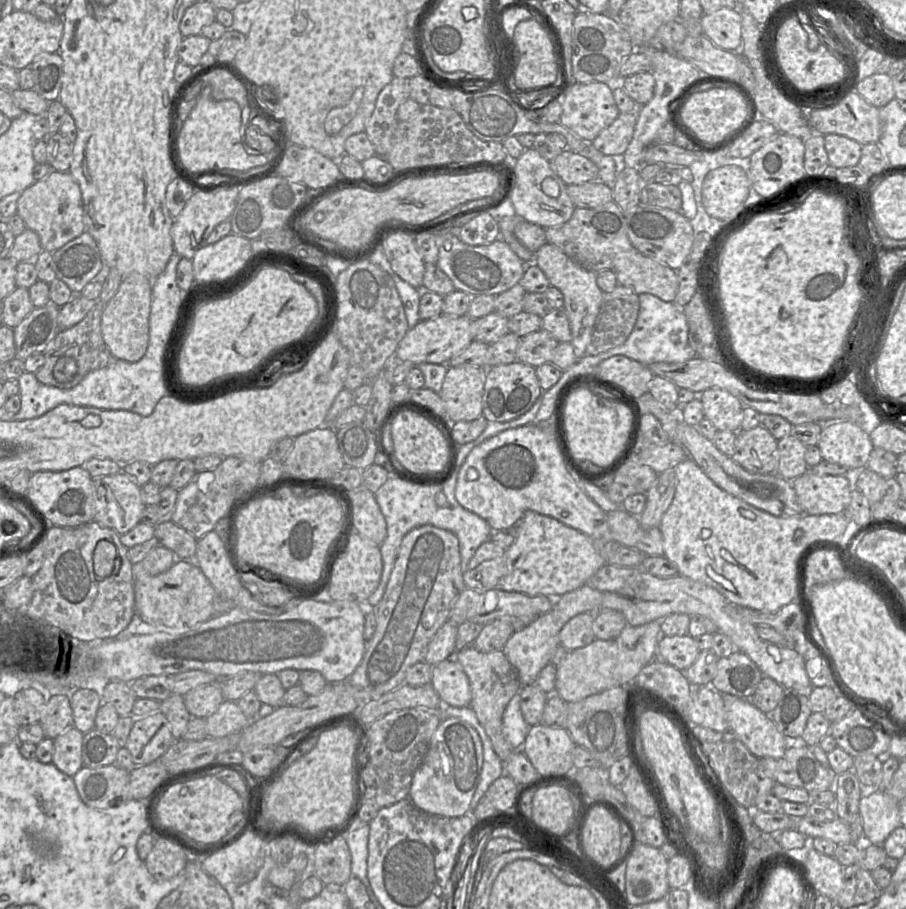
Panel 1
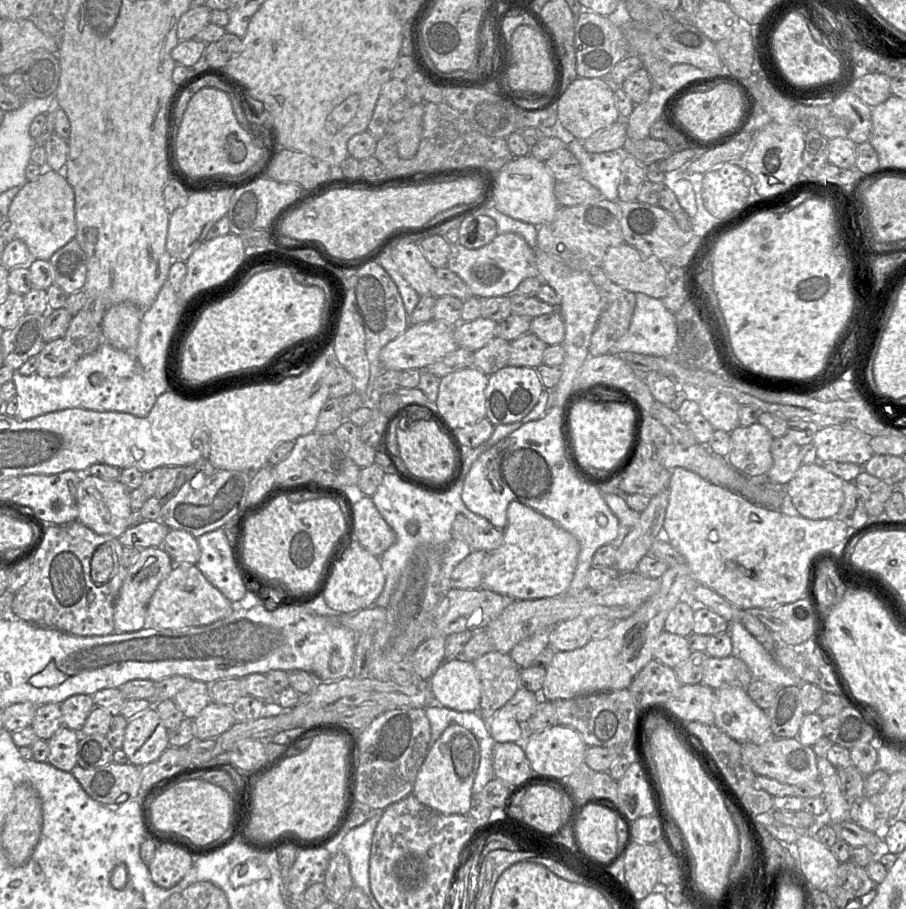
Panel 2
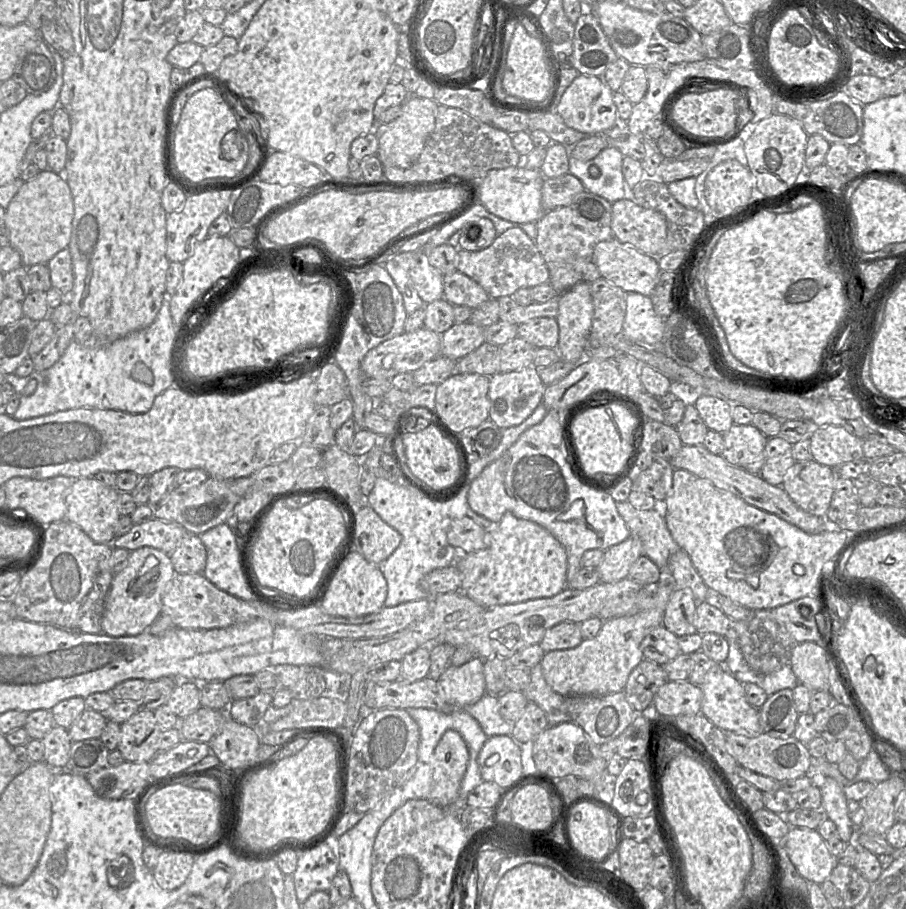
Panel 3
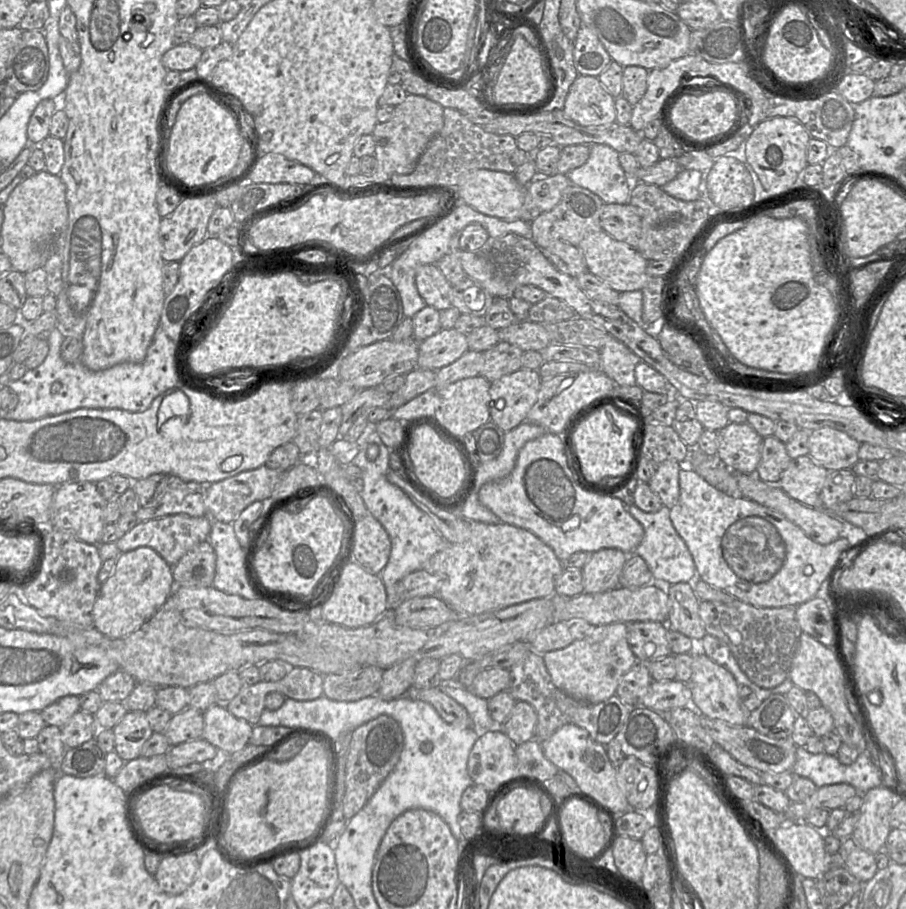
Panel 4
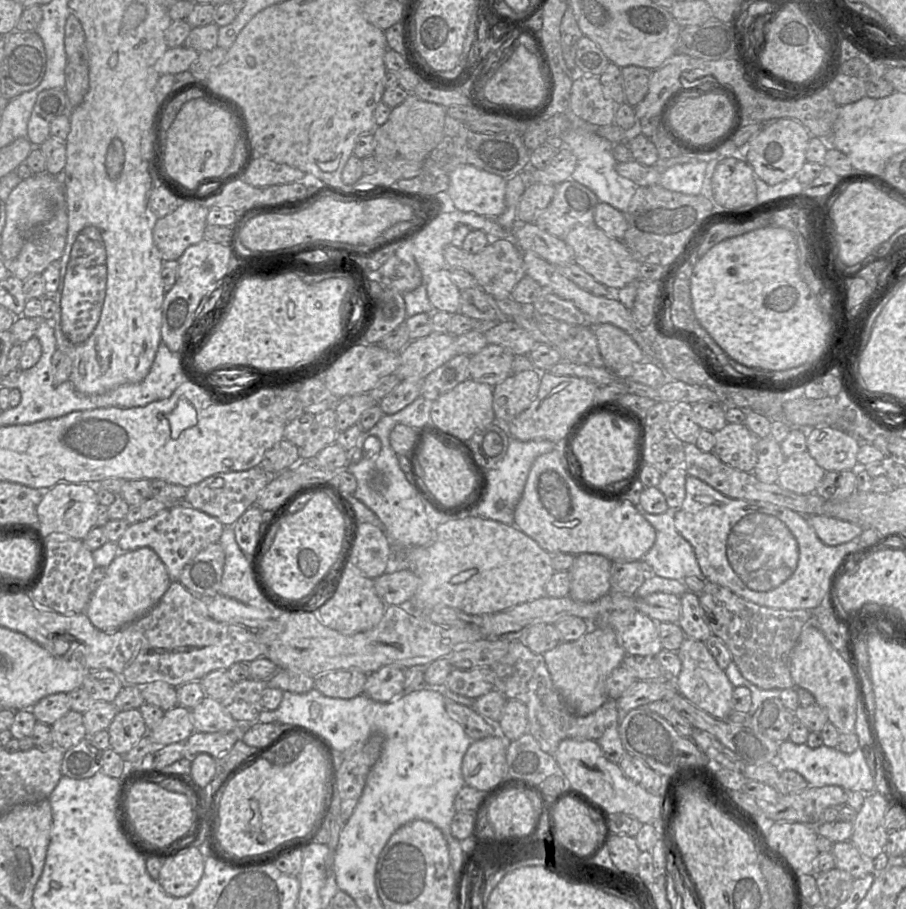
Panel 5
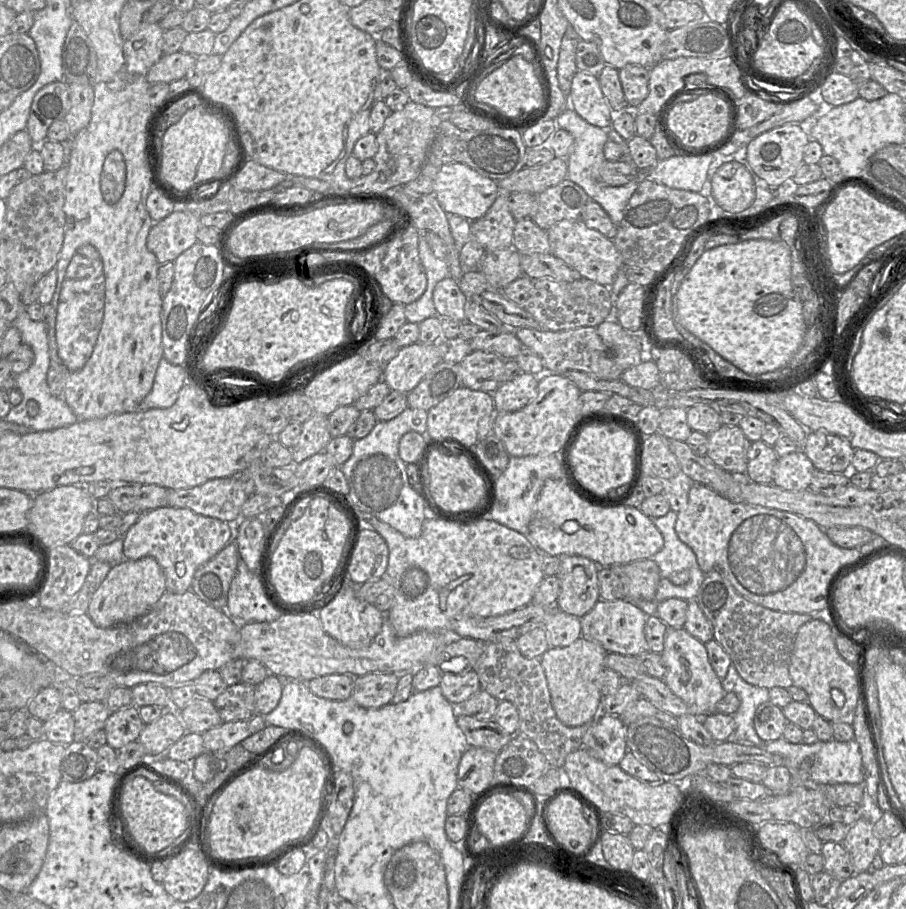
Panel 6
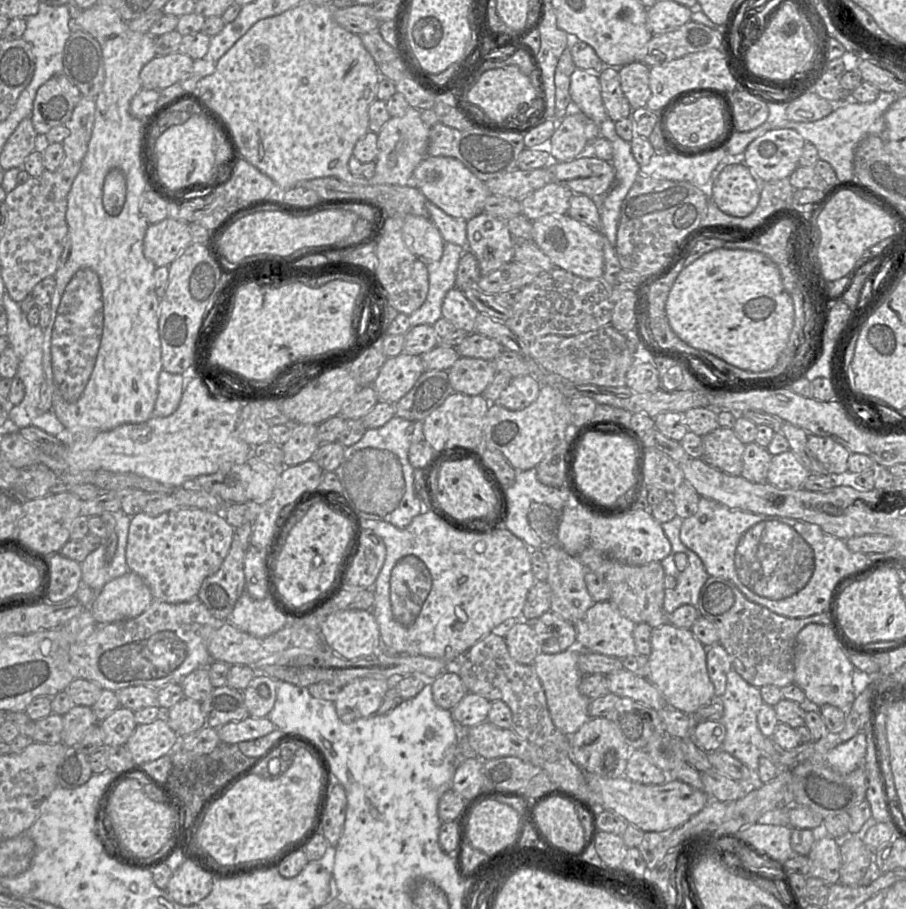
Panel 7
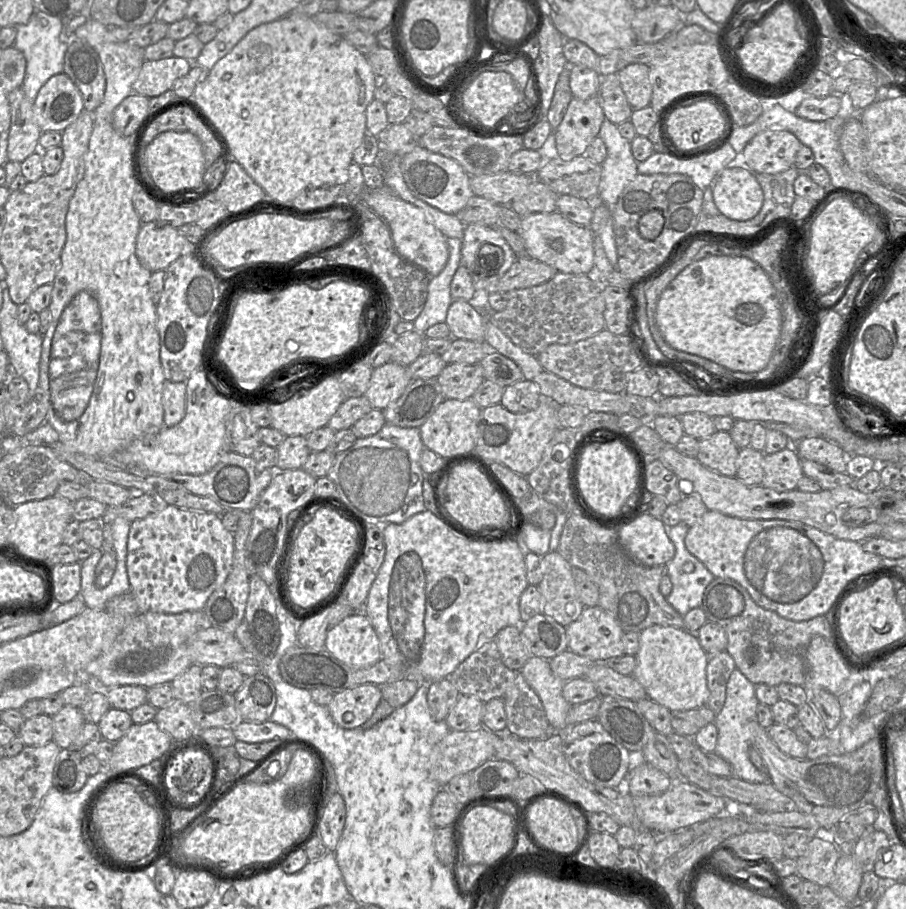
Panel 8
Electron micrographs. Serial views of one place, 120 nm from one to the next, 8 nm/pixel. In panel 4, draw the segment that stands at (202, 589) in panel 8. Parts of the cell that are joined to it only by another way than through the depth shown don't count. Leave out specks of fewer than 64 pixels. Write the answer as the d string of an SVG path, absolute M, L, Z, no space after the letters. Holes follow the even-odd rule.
M187 514L167 515L140 521L119 538L116 545L121 553L132 551L138 547L150 547L169 565L174 566L193 547L208 540L212 521L216 520L212 520L209 516L192 517Z

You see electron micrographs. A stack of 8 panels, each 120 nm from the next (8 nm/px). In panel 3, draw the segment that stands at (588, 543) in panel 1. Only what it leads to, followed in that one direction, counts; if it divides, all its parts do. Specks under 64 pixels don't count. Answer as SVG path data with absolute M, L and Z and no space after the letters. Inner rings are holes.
M506 512L498 524L494 524L492 528L486 530L488 531L488 546L482 550L473 553L468 554L460 553L456 561L453 563L459 568L459 570L463 575L463 581L460 591L465 593L476 603L478 603L484 608L492 608L498 605L515 604L539 598L550 598L556 596L557 594L562 592L565 588L567 588L568 563L566 551L564 547L561 545L561 543L544 527L532 521L518 518L511 512Z

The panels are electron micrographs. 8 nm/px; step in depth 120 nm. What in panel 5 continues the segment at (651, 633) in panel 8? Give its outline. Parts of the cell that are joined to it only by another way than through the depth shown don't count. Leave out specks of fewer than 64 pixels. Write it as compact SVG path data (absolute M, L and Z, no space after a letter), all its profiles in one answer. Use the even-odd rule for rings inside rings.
M686 637L676 653L682 664L681 672L674 681L677 692L708 714L718 719L727 719L733 711L734 686L729 681L725 670L718 666L705 646L705 642Z

